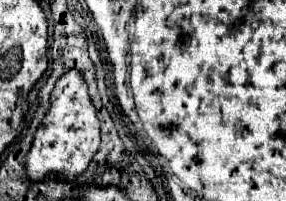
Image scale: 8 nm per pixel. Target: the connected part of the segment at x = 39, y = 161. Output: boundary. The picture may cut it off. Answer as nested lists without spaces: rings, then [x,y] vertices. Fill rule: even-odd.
[[[69,70],[67,74],[63,74],[63,78],[55,84],[51,92],[51,110],[47,112],[43,124],[39,126],[33,148],[27,154],[27,176],[31,184],[39,182],[43,176],[51,172],[73,180],[89,166],[97,148],[99,148],[99,120],[87,94],[87,84],[77,70]]]

